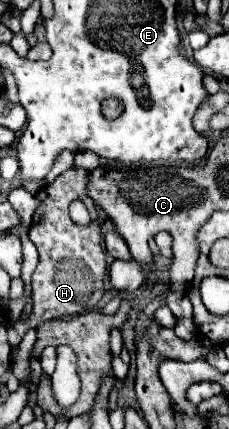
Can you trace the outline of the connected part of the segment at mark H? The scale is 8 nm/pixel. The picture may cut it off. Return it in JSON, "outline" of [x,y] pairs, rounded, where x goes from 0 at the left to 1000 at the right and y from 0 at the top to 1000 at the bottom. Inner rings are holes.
{"outline":[[[314,389],[249,410],[223,429],[179,438],[162,452],[170,480],[144,499],[127,555],[170,578],[170,615],[135,643],[144,727],[118,746],[127,765],[153,765],[231,741],[389,727],[450,695],[450,648],[467,611],[441,578],[441,531],[424,517],[406,466],[380,466],[371,476],[406,503],[389,527],[336,527],[301,508],[301,476],[319,466],[362,471],[362,462],[389,462],[380,429],[384,401],[362,392]]]}

